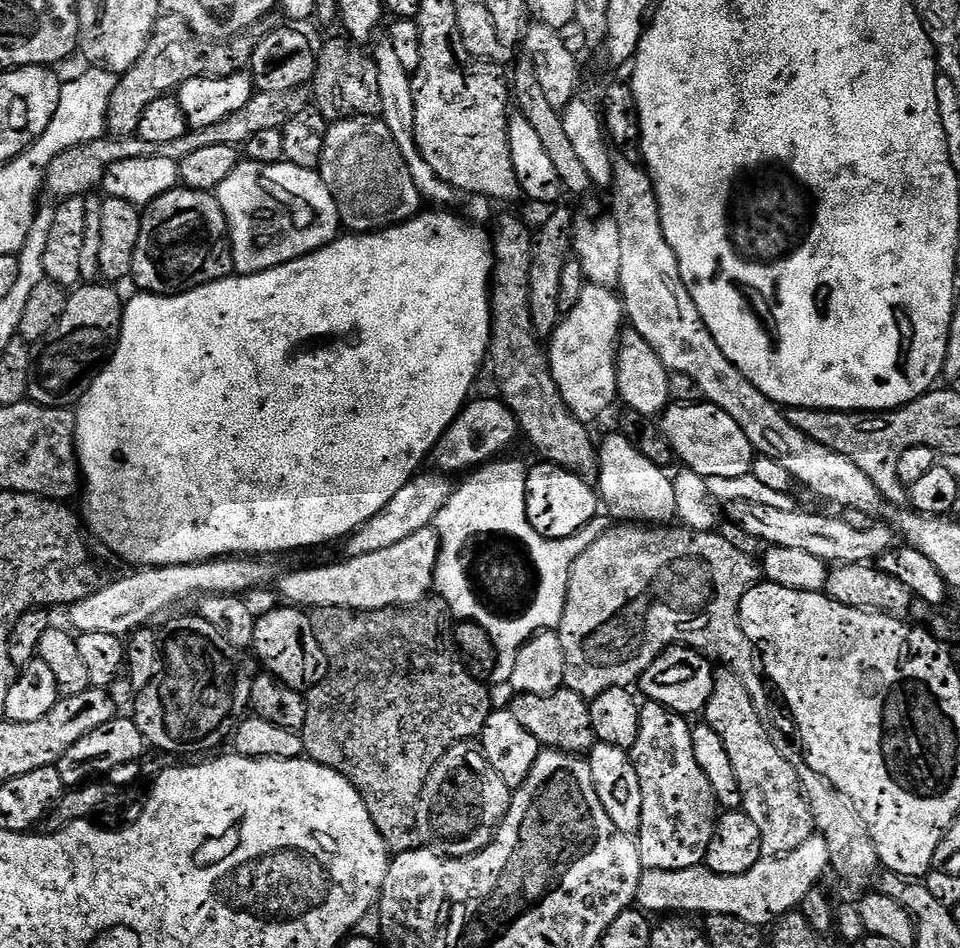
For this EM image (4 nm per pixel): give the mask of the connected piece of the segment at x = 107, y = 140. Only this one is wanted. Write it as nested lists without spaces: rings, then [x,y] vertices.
[[[307,87],[286,90],[282,94],[270,94],[269,92],[256,92],[230,118],[222,118],[222,122],[214,122],[214,126],[205,128],[194,128],[182,138],[177,138],[174,142],[146,142],[135,134],[105,134],[99,140],[91,140],[88,144],[79,144],[70,150],[62,150],[62,154],[54,158],[54,162],[48,167],[46,173],[47,191],[52,191],[56,198],[67,198],[78,196],[84,198],[95,193],[104,183],[104,172],[114,166],[114,162],[126,162],[130,158],[170,158],[180,161],[189,154],[195,154],[197,150],[203,150],[205,146],[244,146],[250,138],[262,134],[262,130],[283,129],[294,114],[298,114],[303,108],[309,107],[310,92]]]

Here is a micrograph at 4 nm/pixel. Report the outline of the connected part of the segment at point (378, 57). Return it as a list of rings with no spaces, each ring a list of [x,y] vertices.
[[[380,42],[374,48],[374,59],[378,66],[378,90],[382,90],[382,110],[380,116],[390,126],[390,134],[394,134],[394,142],[398,142],[398,150],[402,150],[402,158],[406,158],[406,166],[410,166],[410,178],[414,178],[414,186],[418,186],[421,197],[425,201],[433,200],[436,206],[452,206],[458,199],[456,189],[451,188],[445,180],[440,180],[434,170],[420,157],[414,134],[414,98],[412,97],[412,76],[402,66],[402,61],[394,54],[394,46]]]

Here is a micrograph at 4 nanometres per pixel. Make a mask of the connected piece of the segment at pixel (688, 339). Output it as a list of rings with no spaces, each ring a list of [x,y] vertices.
[[[628,158],[617,159],[612,166],[610,185],[610,193],[612,192],[610,215],[619,224],[621,234],[622,262],[618,292],[622,297],[627,323],[636,328],[638,334],[642,334],[642,338],[646,338],[646,342],[650,342],[650,346],[654,346],[654,354],[658,354],[658,358],[664,363],[669,373],[690,374],[690,378],[694,378],[694,382],[698,382],[698,386],[702,386],[704,400],[726,410],[726,414],[730,414],[730,418],[734,418],[734,422],[738,422],[738,426],[742,426],[742,434],[746,434],[746,438],[750,438],[753,449],[759,455],[774,458],[774,462],[782,462],[782,466],[786,466],[786,470],[790,470],[793,481],[800,483],[801,480],[814,495],[821,496],[822,499],[829,500],[832,504],[837,504],[837,509],[862,510],[865,514],[877,518],[883,517],[885,493],[880,492],[878,486],[874,486],[874,482],[870,482],[870,478],[866,478],[866,473],[863,470],[858,470],[858,466],[854,466],[854,462],[850,462],[850,458],[846,458],[842,454],[814,442],[806,434],[802,434],[802,430],[798,430],[788,421],[781,405],[766,394],[759,392],[732,365],[730,358],[726,358],[726,354],[722,354],[718,342],[714,342],[710,330],[702,322],[702,318],[698,314],[698,306],[694,306],[694,298],[690,298],[690,294],[682,282],[678,258],[674,254],[670,242],[666,242],[664,237],[660,203],[656,197],[656,189],[652,187],[652,178],[639,163],[636,163],[637,165],[632,163],[636,162]]]

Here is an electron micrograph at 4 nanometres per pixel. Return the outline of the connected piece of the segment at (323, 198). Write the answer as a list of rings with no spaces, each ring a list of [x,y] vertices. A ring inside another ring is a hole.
[[[241,162],[218,186],[214,193],[216,201],[222,206],[228,223],[228,236],[232,239],[232,267],[239,275],[249,276],[255,272],[265,272],[282,266],[291,260],[308,256],[334,239],[341,231],[340,211],[320,177],[319,171],[287,162],[279,164],[253,164]]]

